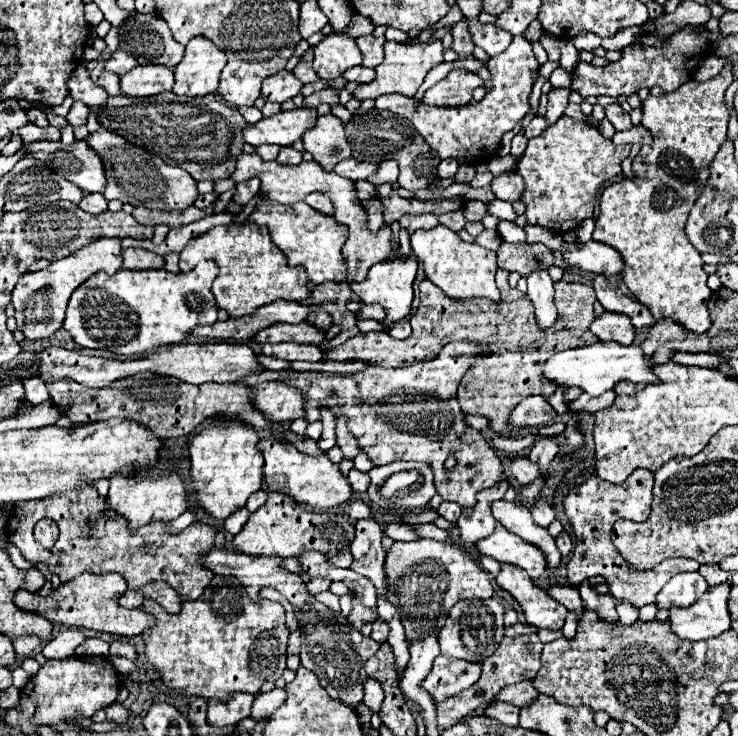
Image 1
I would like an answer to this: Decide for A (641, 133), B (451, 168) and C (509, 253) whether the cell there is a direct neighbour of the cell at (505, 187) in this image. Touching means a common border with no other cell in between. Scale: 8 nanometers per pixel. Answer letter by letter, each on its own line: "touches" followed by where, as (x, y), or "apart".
A: apart
B: apart
C: apart

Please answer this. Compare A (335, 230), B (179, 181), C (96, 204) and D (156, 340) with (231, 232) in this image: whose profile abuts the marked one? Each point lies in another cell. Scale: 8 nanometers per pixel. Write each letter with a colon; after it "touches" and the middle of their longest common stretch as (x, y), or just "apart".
A: touches (279, 248)
B: apart
C: apart
D: touches (213, 280)

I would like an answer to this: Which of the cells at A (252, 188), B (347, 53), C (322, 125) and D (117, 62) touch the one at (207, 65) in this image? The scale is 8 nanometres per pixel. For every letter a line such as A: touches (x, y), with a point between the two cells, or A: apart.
A: apart
B: apart
C: apart
D: apart

